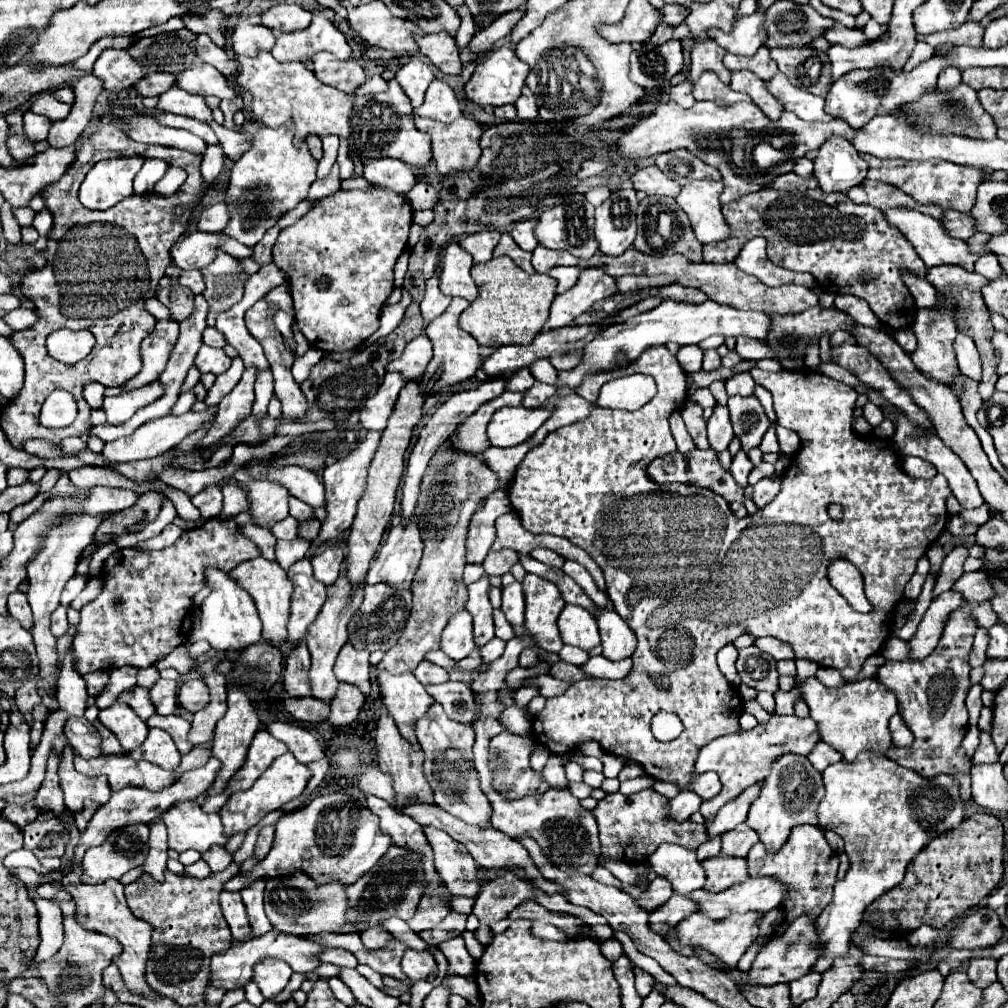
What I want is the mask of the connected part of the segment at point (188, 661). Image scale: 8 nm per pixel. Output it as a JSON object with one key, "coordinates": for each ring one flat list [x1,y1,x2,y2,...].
{"coordinates":[[181,645,181,647,177,647,177,649,173,649,169,655,167,655,167,659,163,659,163,661,159,661,155,667,157,669,165,669,165,667,175,667,181,675,187,675,193,667,195,667,195,659,187,653,187,649,185,649,185,645]]}

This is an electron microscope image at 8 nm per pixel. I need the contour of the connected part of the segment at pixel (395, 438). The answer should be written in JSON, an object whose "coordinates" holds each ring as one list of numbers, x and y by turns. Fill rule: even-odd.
{"coordinates":[[407,381,407,385,399,393,397,405,395,405,395,409,393,409,393,413,389,417,387,427,381,433,381,443,379,443,377,453,375,453,375,457,371,461,369,475,367,475,367,487,365,487,363,497,359,499,357,515,355,515,355,521,351,525,351,535,349,535,349,541,347,541,347,547,349,547,347,577,351,579,353,587,363,583,363,577,365,577,365,573,369,569,369,563,371,563,371,559,373,559,379,543,381,543,381,535,383,535,383,531,385,531,385,527,387,527,387,523,391,519,395,493,397,493,397,487,399,487,401,475,403,475,403,457,405,457,405,451,409,447,413,429,421,421,425,397,427,395,419,387,419,381]]}

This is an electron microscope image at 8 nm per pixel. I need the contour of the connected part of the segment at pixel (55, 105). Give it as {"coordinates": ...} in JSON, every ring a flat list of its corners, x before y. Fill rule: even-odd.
{"coordinates":[[41,93,33,103,31,103,31,111,35,113,43,113,45,117,49,117,51,121,61,121,69,115,71,105,61,103,53,97,53,93]]}

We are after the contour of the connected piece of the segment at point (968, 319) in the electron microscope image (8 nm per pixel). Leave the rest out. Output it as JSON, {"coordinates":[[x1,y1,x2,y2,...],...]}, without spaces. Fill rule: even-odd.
{"coordinates":[[939,265,939,267,929,268,927,273,927,281,931,281,931,285,935,285,937,293,941,293,943,297,947,297,947,301,951,301,951,309,953,309,953,317,955,317,955,325,959,333,967,333,979,353,981,353,981,361,983,361,983,381,979,383,979,393,983,397,983,401,987,401,991,397,991,393,995,391,995,383,999,379,997,375,997,363,999,363,999,353,995,353,995,347,991,345,991,337,995,333,993,325,991,325,991,317,989,317,989,309,983,301,981,289,989,283,983,275,977,273,967,273,965,269,957,267,957,265]]}

